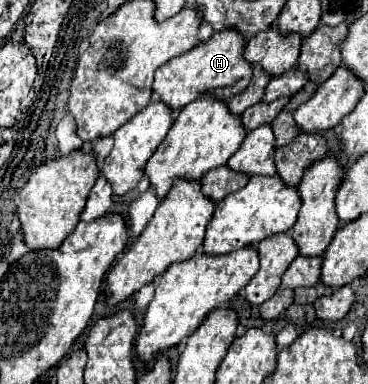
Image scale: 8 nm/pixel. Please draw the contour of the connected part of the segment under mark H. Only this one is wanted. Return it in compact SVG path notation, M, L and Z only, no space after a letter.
M215 32L209 40L199 42L189 52L169 60L155 72L153 92L159 100L169 104L169 108L177 110L189 104L191 100L197 100L203 94L211 94L215 90L223 90L229 86L229 98L243 92L253 76L253 66L245 64L241 60L241 52L245 52L245 40L237 36L237 32Z

